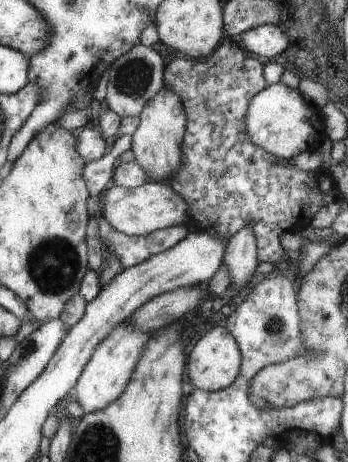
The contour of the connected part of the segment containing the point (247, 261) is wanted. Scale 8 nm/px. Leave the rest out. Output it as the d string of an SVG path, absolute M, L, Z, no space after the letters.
M252 223L242 226L235 232L226 243L222 264L228 268L231 286L234 295L237 295L242 288L250 282L250 278L255 274L257 259L256 236L252 230Z

